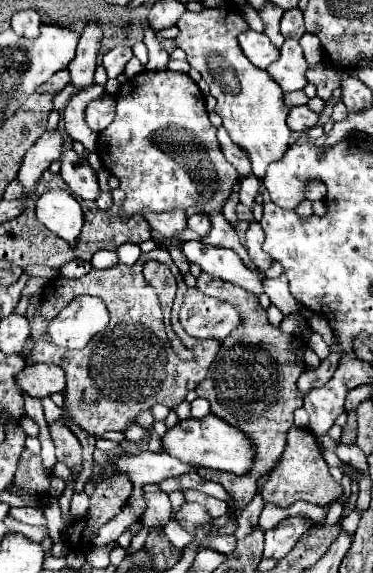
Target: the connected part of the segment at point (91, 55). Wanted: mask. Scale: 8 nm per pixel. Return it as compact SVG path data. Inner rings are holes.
M88 21L82 31L82 37L80 37L76 57L68 65L76 91L94 83L92 79L94 79L96 59L98 59L98 51L100 51L100 41L102 41L102 29L98 27L98 23Z

